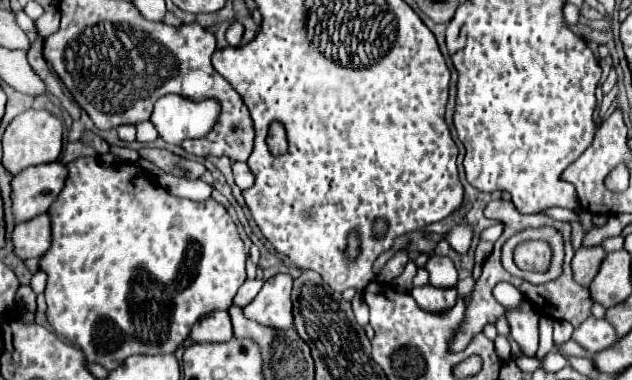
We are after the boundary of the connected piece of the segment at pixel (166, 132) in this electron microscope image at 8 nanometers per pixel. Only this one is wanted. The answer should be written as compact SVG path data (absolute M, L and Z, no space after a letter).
M166 94L154 104L154 112L150 120L154 122L160 138L164 138L168 144L182 144L186 138L206 136L214 128L214 122L218 122L220 112L222 112L220 102L214 98L194 102L190 98L182 98L180 94Z

